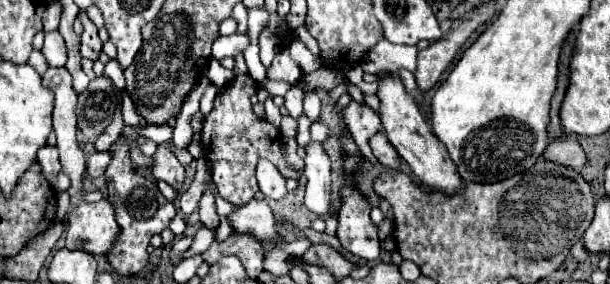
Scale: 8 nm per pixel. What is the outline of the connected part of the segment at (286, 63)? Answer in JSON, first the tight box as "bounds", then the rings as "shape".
{"bounds":[266,32,302,86],"shape":[[[284,32],[284,34],[278,34],[280,38],[280,48],[278,48],[278,54],[272,62],[272,66],[266,70],[266,76],[270,80],[284,80],[288,82],[290,86],[294,86],[300,78],[302,78],[302,70],[300,66],[290,58],[290,42],[292,42],[292,32]]]}

